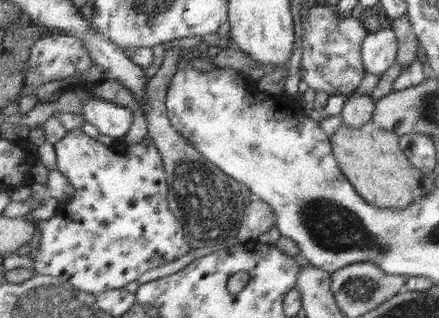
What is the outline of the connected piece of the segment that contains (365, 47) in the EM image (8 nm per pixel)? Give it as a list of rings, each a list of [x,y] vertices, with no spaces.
[[[390,29],[367,33],[361,43],[359,55],[366,74],[381,75],[395,63],[397,39]]]

